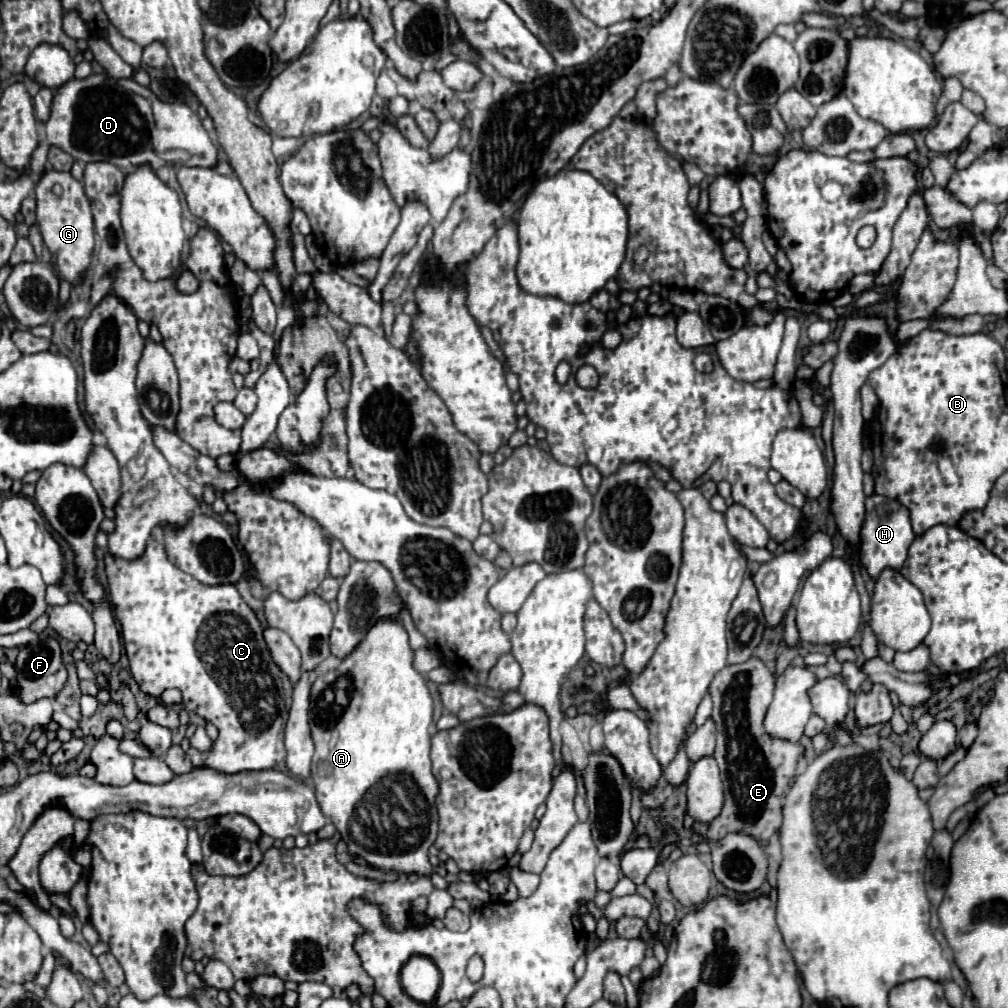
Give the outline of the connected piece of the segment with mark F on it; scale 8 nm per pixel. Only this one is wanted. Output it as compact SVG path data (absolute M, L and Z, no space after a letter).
M44 636L40 642L32 642L20 648L16 658L18 670L18 698L22 702L36 702L40 698L54 698L66 682L66 666L62 662L62 650L54 636Z

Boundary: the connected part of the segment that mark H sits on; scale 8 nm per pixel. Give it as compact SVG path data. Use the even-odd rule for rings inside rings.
M872 494L866 498L866 522L862 528L860 560L872 578L878 578L884 568L900 570L914 538L916 538L916 534L912 532L912 526L910 526L908 508L904 508L900 502L880 496L880 494Z

